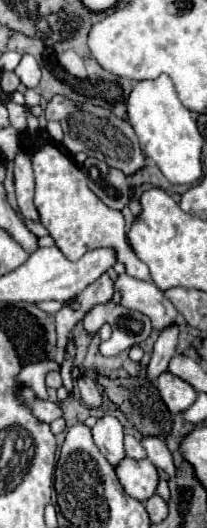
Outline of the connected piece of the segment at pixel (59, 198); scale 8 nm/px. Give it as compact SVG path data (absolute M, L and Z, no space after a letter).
M45 145L33 153L33 170L36 177L34 205L40 213L42 225L50 231L56 247L70 259L80 259L86 251L96 247L112 247L118 253L118 261L126 265L126 273L140 281L150 281L148 267L136 257L124 239L124 217L120 211L106 207L88 187L86 173L70 161L66 153L54 145Z

